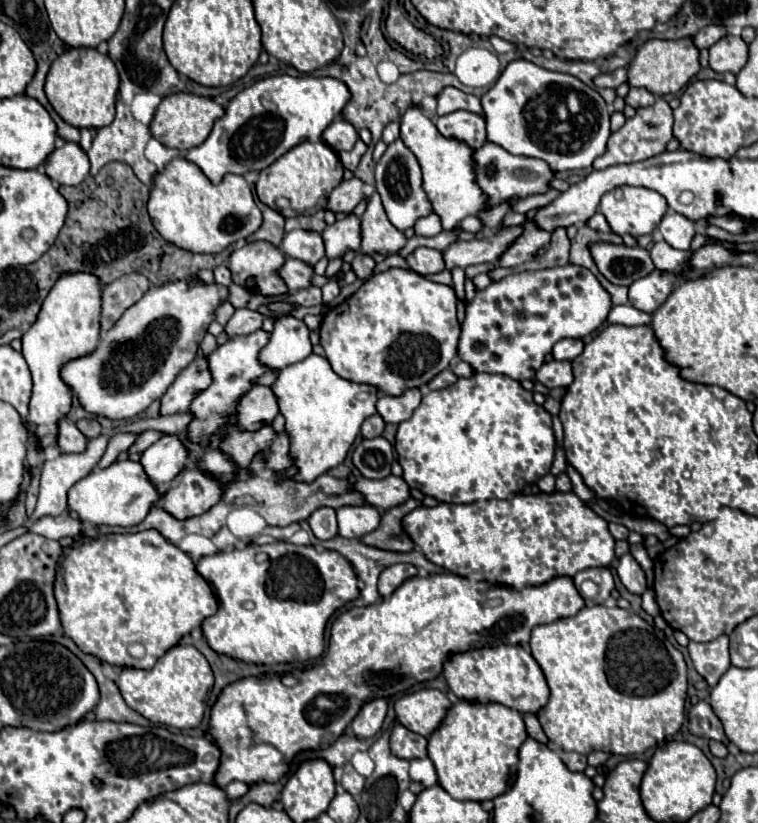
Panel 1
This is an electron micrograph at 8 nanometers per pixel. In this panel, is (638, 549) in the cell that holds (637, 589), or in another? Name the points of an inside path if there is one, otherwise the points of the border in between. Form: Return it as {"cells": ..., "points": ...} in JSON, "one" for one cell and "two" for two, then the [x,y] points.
{"cells":"two","points":[[630,552],[631,555],[636,559],[637,563],[639,563],[640,567],[642,568],[642,571],[644,571],[645,573],[647,587]]}

